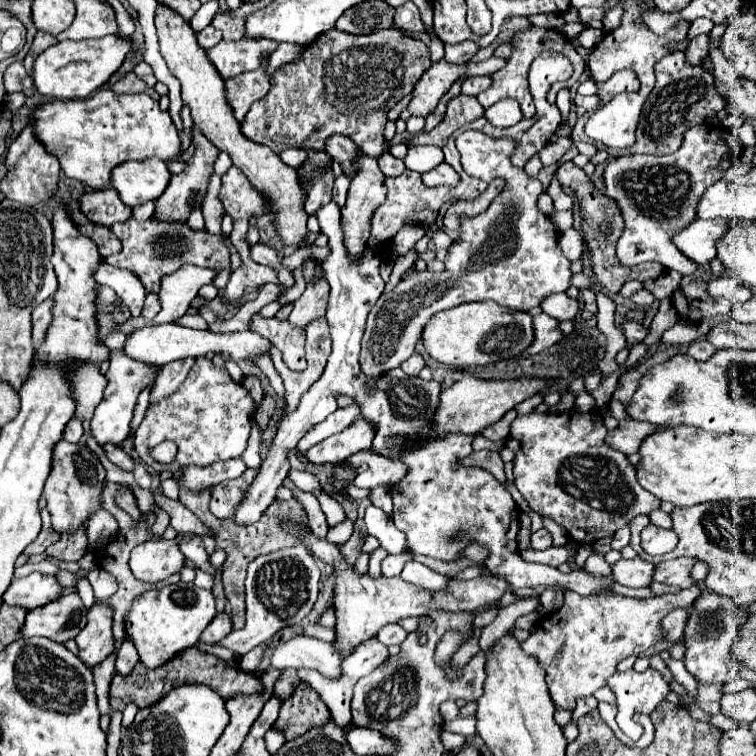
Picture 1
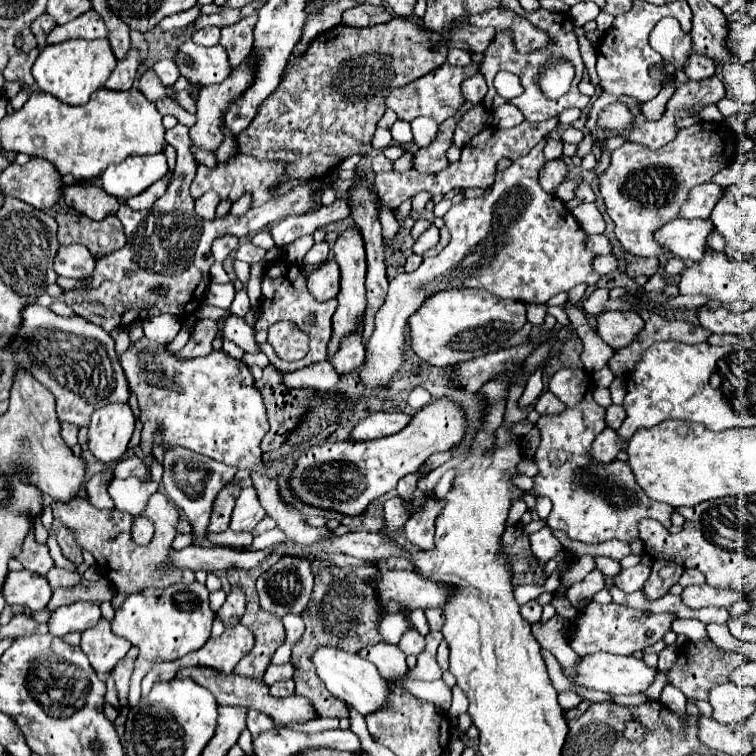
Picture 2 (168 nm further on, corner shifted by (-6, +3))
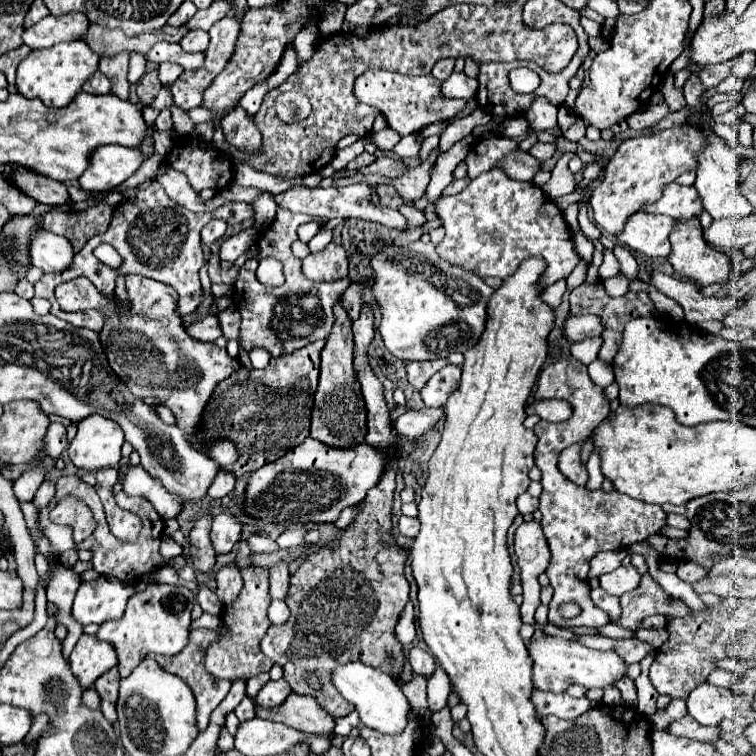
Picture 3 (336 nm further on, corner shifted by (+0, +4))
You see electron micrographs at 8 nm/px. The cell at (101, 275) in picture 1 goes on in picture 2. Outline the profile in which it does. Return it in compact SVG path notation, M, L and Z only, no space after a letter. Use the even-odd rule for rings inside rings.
M61 246L55 260L55 272L65 278L89 278L95 270L95 258L83 246Z

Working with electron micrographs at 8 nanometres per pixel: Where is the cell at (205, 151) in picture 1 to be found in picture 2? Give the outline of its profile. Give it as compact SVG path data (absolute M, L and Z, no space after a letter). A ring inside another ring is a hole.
M247 58L233 74L213 86L203 86L197 96L197 122L191 126L191 142L195 148L205 152L215 152L223 142L223 116L233 98L245 92L253 82L251 58Z

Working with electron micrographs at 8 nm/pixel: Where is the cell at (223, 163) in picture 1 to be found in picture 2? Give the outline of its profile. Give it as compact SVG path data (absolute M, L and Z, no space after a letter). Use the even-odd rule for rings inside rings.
M225 138L219 146L219 148L214 152L217 160L225 162L231 156L233 156L237 151L237 142L234 138Z

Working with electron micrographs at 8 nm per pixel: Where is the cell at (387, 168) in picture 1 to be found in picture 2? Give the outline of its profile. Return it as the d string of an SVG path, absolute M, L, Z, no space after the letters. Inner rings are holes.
M377 152L373 158L373 170L375 172L391 172L393 170L393 160L389 160L383 152Z

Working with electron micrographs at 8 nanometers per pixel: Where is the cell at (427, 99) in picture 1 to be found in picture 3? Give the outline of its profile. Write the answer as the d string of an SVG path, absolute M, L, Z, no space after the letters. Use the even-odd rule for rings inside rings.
M365 71L355 81L355 97L383 113L387 127L397 131L401 137L411 135L413 131L421 131L431 123L453 119L465 107L465 101L445 99L441 95L441 81L433 79L433 75L409 77L391 71Z

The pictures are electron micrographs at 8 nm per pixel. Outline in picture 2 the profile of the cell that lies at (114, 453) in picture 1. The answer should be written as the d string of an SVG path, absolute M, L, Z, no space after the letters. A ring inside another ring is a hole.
M129 456L117 462L115 466L115 478L127 478L127 476L137 476L143 480L149 480L147 466L139 456Z

